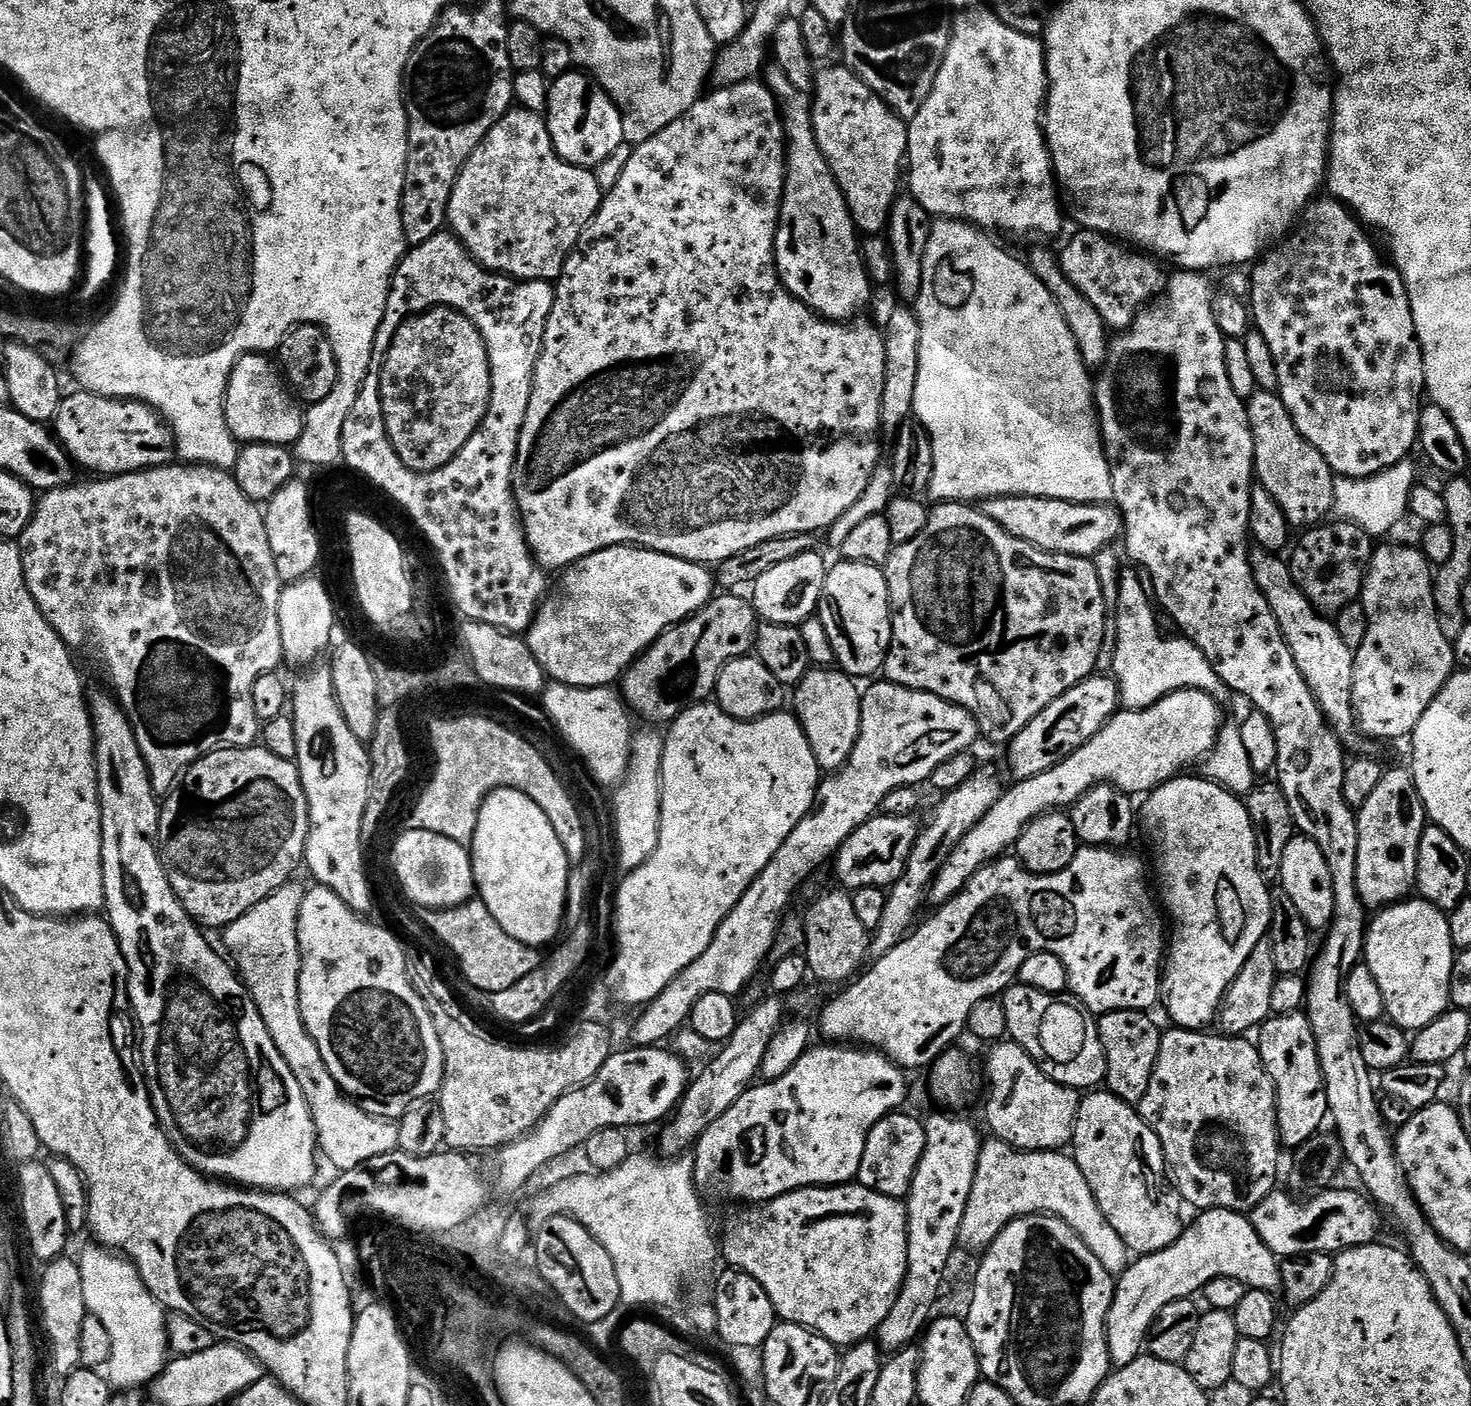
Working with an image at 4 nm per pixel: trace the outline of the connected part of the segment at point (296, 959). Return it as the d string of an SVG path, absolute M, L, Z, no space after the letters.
M289 882L276 891L270 898L258 902L242 918L223 929L224 944L228 947L227 955L234 961L235 967L242 973L244 987L252 996L252 1001L262 1014L262 1022L266 1022L266 1030L270 1030L270 1038L274 1038L274 1046L286 1058L294 1078L298 1078L298 1086L302 1086L302 1094L310 1106L312 1121L316 1127L316 1138L319 1151L336 1167L345 1172L354 1170L354 1166L362 1166L362 1162L370 1162L370 1158L378 1158L378 1154L397 1151L398 1127L391 1120L383 1120L377 1116L366 1114L355 1100L349 1098L334 1082L330 1070L326 1070L326 1062L322 1062L322 1054L304 1029L304 1019L300 1009L300 947L298 946L298 914L302 910L302 898L305 885Z

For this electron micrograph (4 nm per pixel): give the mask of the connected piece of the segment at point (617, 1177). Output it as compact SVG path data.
M630 1154L622 1166L609 1172L568 1176L550 1185L532 1208L536 1215L535 1223L545 1224L555 1216L575 1216L579 1224L586 1226L586 1230L602 1242L606 1254L610 1254L614 1262L621 1287L621 1305L644 1308L647 1304L653 1304L656 1308L680 1308L691 1300L700 1304L707 1296L709 1299L714 1288L718 1244L712 1241L712 1228L704 1213L705 1201L696 1186L696 1161L688 1154L665 1160L653 1156Z

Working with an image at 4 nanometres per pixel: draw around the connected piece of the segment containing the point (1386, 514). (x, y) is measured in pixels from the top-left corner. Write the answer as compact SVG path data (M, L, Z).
M1411 459L1399 460L1394 466L1373 476L1342 476L1334 486L1335 515L1345 524L1357 524L1373 538L1387 537L1396 522L1409 513L1411 492L1418 484Z

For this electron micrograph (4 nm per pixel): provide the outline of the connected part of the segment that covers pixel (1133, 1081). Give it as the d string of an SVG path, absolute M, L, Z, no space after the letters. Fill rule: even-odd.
M1114 1010L1099 1017L1100 1041L1104 1047L1104 1057L1108 1067L1107 1091L1113 1092L1122 1102L1139 1106L1150 1090L1150 1078L1158 1062L1162 1028L1151 1020L1147 1011Z

